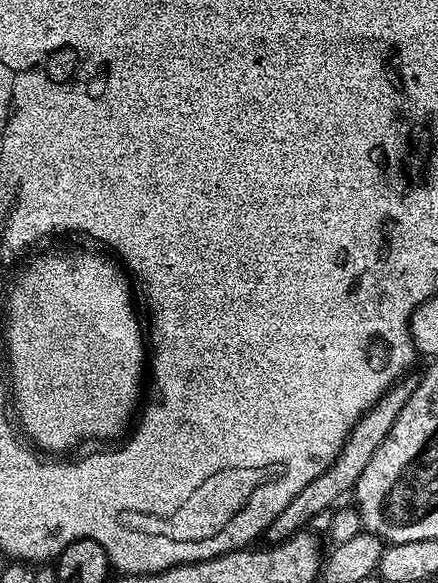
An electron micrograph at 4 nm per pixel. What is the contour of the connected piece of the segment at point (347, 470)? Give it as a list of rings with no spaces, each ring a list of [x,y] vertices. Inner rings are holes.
[[[412,374],[405,375],[384,393],[384,396],[368,413],[360,418],[360,421],[352,427],[352,432],[348,435],[344,448],[335,462],[328,467],[328,471],[320,474],[318,478],[314,478],[314,482],[310,482],[310,486],[306,486],[301,493],[297,494],[290,501],[290,506],[286,506],[286,510],[282,510],[282,514],[278,514],[278,518],[274,518],[274,522],[270,522],[266,533],[269,545],[284,544],[294,534],[305,531],[311,525],[314,517],[335,509],[344,500],[343,496],[347,492],[349,495],[355,489],[358,478],[362,478],[362,470],[366,470],[370,458],[374,458],[374,450],[378,450],[378,446],[382,446],[382,442],[390,434],[390,426],[394,426],[402,406],[406,406],[417,383],[415,375],[413,377]]]

